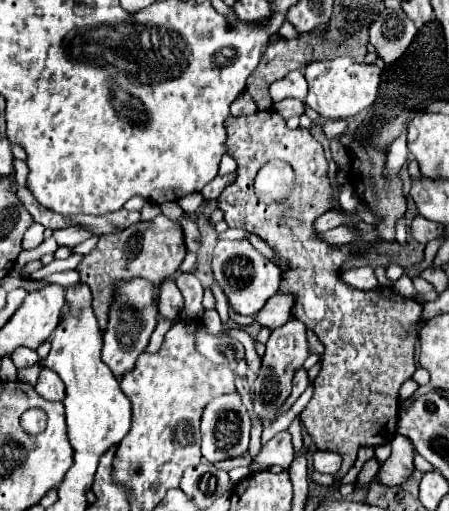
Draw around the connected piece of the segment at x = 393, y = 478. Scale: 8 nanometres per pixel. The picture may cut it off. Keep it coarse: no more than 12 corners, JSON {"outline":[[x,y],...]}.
{"outline":[[393,437],[393,455],[381,465],[379,481],[393,487],[413,473],[413,447]]}

